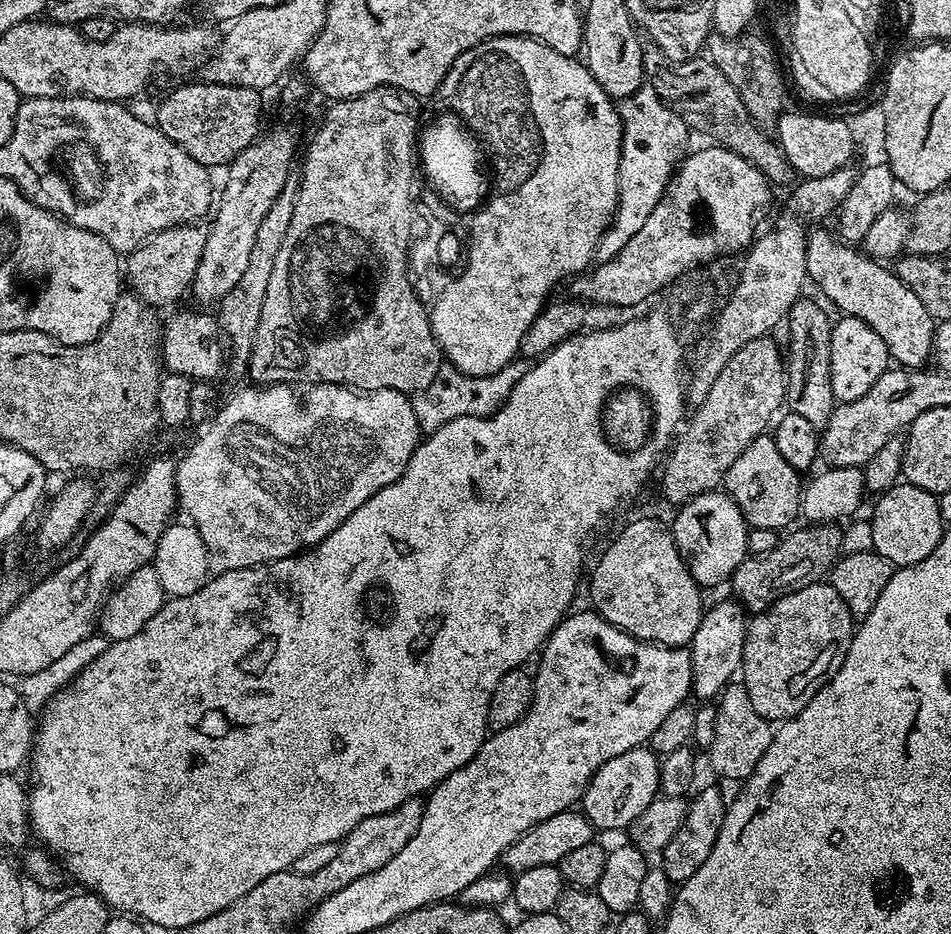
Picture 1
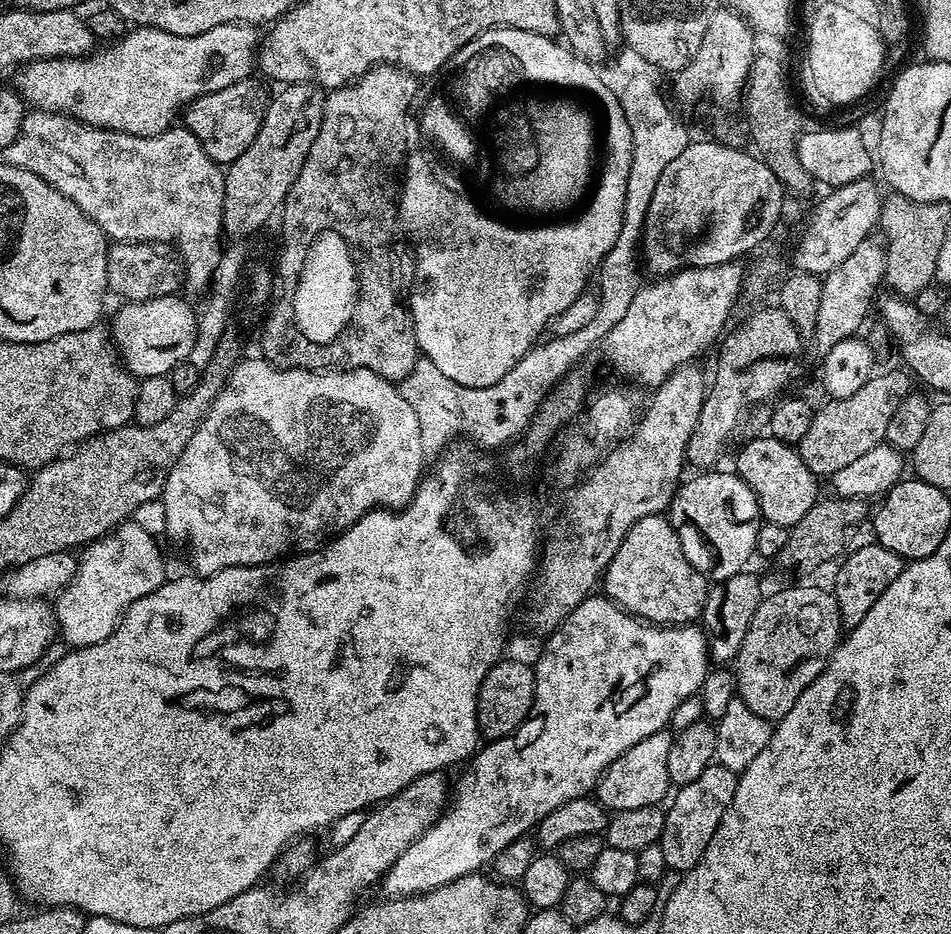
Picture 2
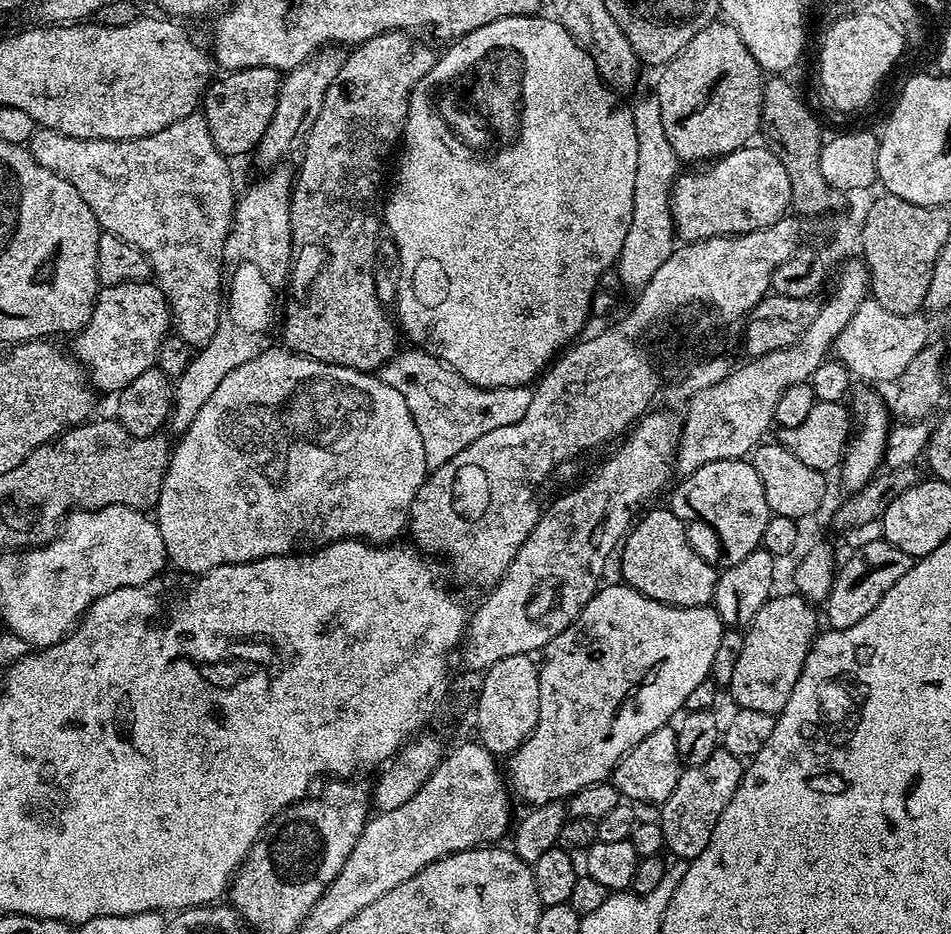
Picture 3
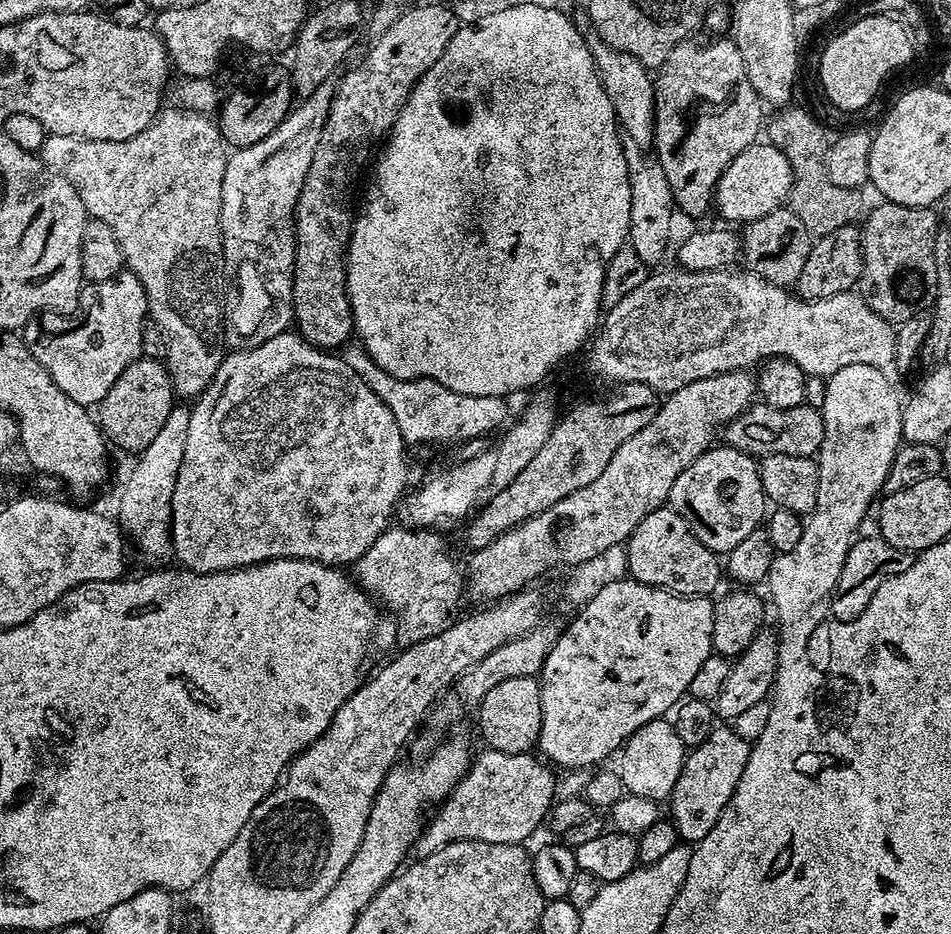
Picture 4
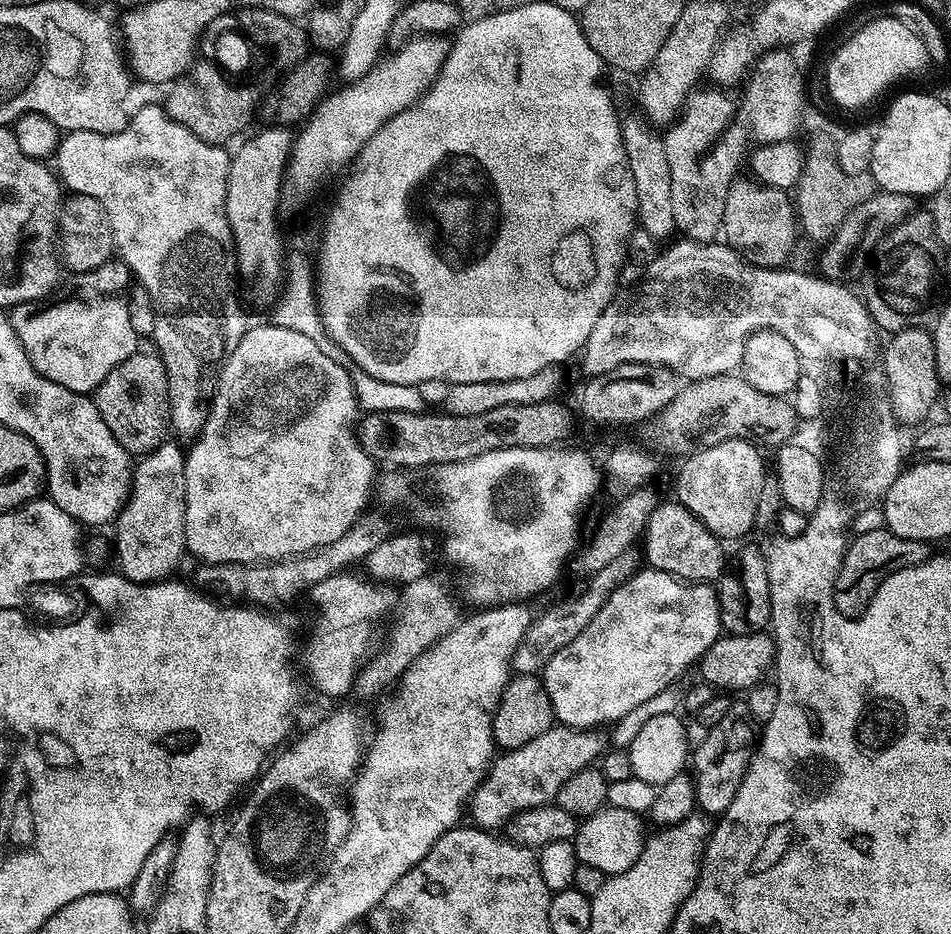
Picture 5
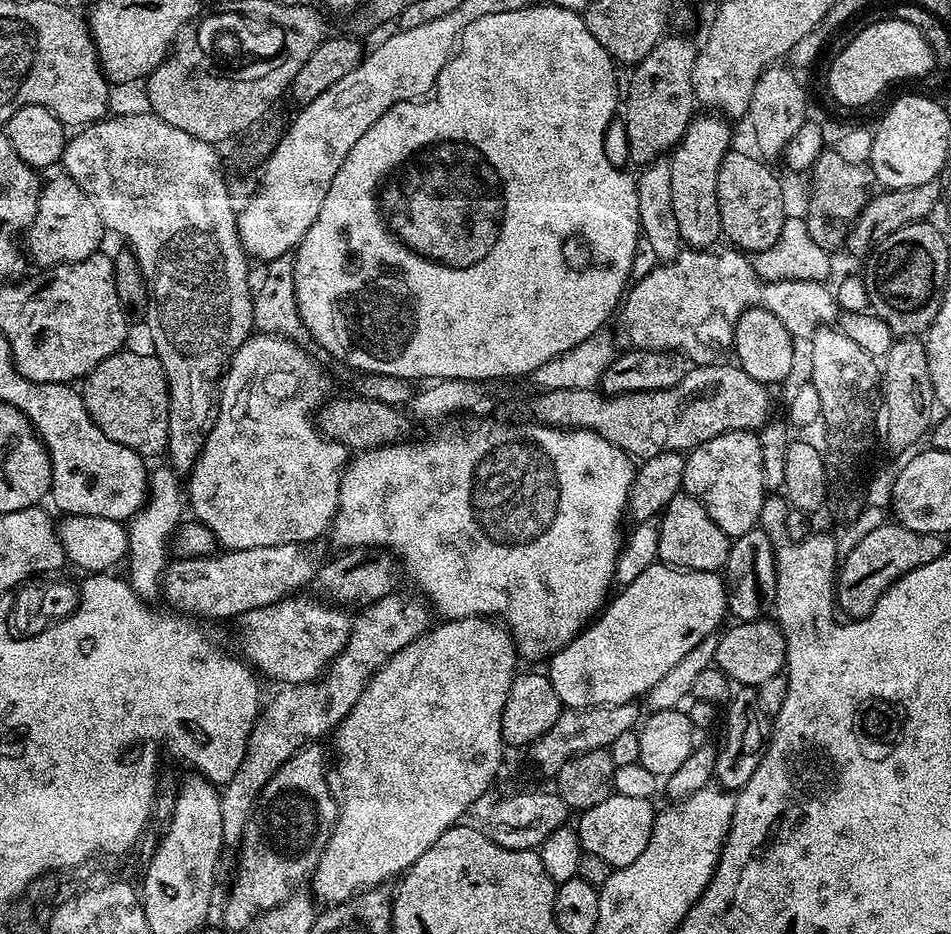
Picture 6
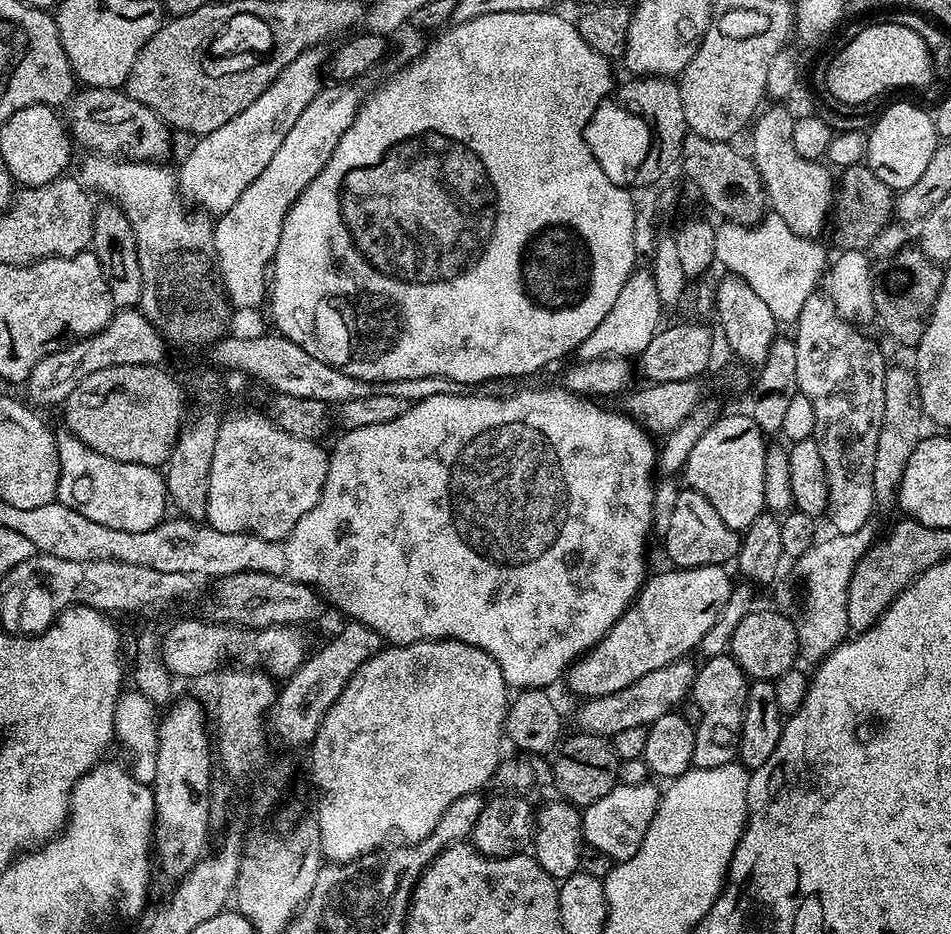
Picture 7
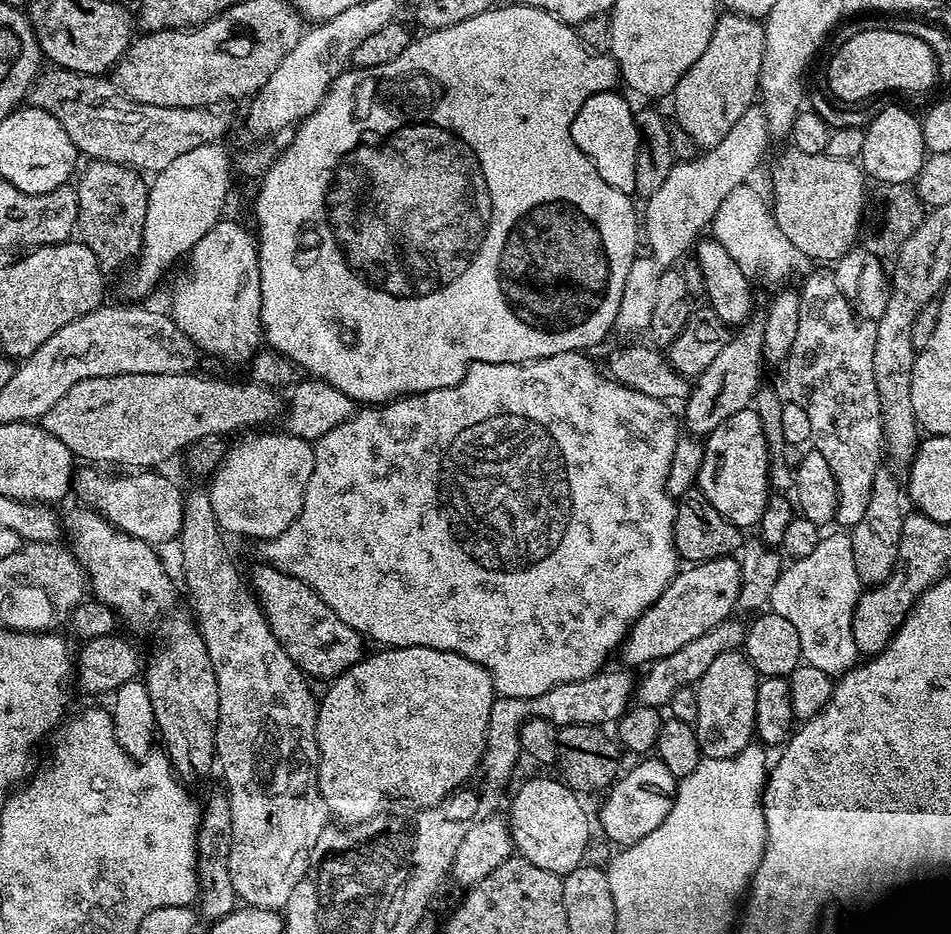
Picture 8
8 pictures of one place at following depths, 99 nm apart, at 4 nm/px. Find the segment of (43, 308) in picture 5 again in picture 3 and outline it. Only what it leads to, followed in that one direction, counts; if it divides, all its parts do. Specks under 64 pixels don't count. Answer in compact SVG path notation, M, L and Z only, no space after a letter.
M139 280L138 282L122 282L113 288L101 287L96 294L96 305L90 322L74 336L76 340L74 355L86 369L91 387L97 393L123 392L126 386L130 386L130 382L134 382L134 378L138 378L138 374L142 374L157 363L159 344L165 336L169 335L171 323L172 314L168 310L168 303L155 282Z

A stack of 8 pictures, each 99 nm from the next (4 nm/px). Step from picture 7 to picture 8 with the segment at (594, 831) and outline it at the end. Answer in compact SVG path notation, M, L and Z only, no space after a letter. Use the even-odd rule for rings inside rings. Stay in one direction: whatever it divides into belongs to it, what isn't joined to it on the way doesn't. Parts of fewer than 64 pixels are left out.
M658 758L641 759L640 764L625 771L607 789L608 801L600 808L600 828L616 843L616 846L627 846L646 838L650 830L658 830L670 814L672 800L676 796L678 777L670 774ZM652 759L652 760L648 760Z

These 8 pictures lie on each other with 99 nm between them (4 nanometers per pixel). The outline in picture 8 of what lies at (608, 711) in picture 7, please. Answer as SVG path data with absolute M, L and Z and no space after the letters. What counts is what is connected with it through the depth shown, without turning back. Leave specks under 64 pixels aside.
M729 618L718 622L718 626L706 630L706 634L694 638L694 642L686 642L686 646L682 646L682 650L674 650L674 654L666 654L666 658L652 661L647 665L645 672L648 673L641 680L639 677L638 683L635 685L635 699L646 706L663 709L679 687L695 685L696 681L702 678L702 674L706 674L710 662L714 662L714 658L718 658L718 654L737 651L743 645L746 624L745 621L736 619Z

